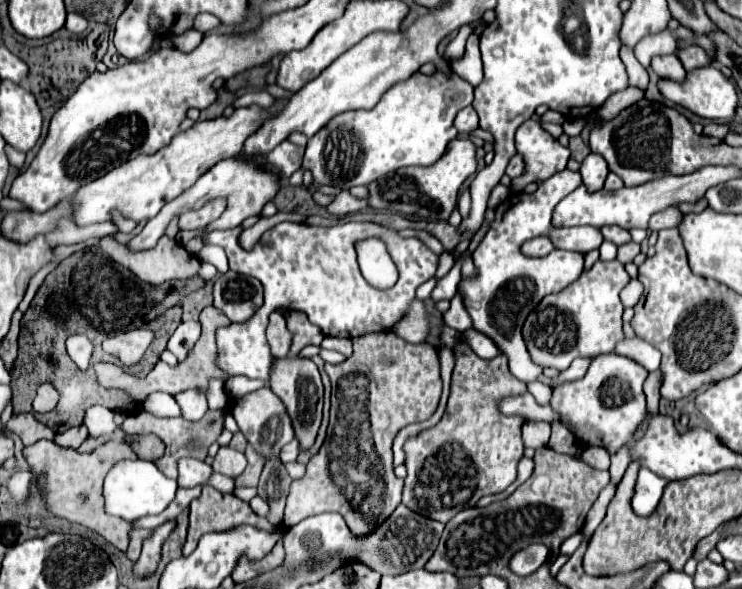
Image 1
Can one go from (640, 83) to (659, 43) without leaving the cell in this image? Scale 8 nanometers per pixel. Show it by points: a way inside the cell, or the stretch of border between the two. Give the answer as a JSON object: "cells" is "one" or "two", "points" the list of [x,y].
{"cells":"two","points":[[634,48],[634,54],[637,58],[637,61],[639,61],[639,63],[643,67],[647,68]]}

